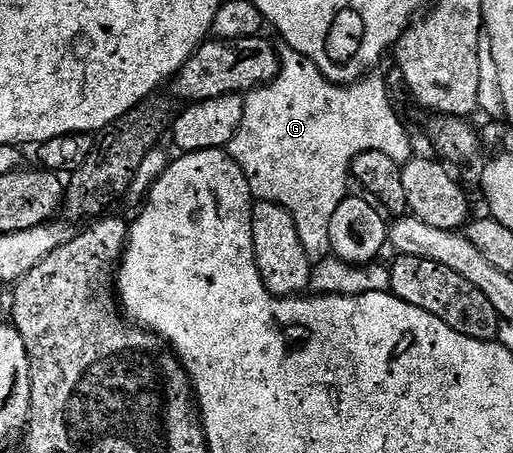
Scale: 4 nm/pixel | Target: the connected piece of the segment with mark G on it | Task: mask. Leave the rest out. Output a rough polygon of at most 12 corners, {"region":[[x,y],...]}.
{"region":[[281,50],[230,157],[310,262],[364,151],[411,160],[378,71],[336,85]]}

